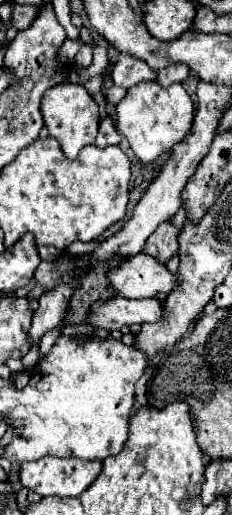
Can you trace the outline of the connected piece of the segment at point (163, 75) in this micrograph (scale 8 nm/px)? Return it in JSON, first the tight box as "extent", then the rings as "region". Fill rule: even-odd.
{"extent":[158,66,190,86],"region":[[[170,66],[170,68],[164,68],[164,70],[158,70],[158,84],[160,86],[172,86],[172,84],[182,84],[186,78],[188,78],[190,70],[188,66]]]}

